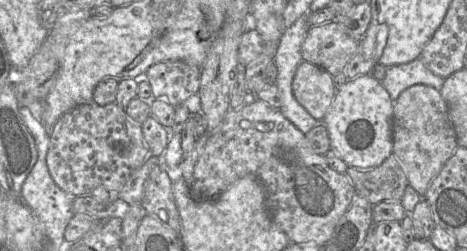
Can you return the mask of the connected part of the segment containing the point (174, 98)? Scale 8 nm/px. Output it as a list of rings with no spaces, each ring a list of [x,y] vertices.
[[[169,60],[150,66],[145,72],[157,100],[166,100],[174,107],[183,105],[200,86],[201,67],[184,61]]]

